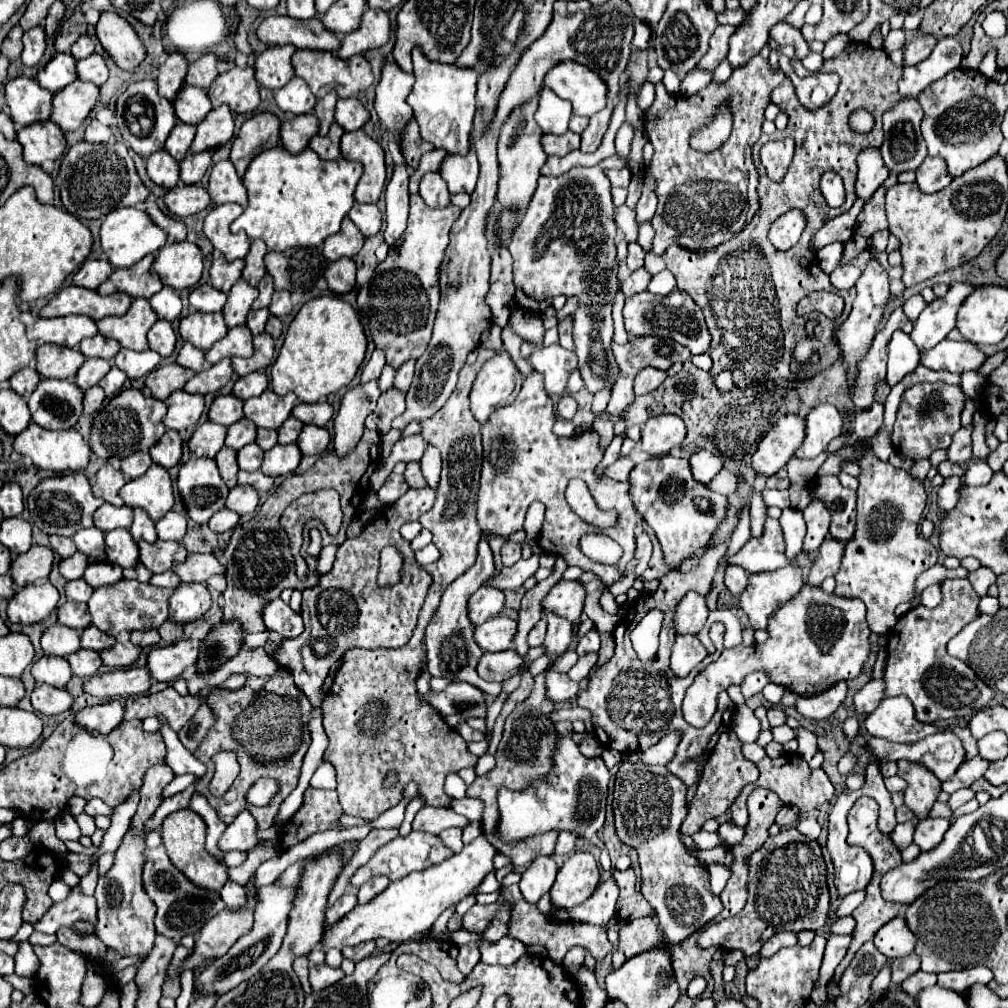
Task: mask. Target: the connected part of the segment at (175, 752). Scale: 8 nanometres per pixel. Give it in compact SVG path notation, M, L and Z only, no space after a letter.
M157 714L157 720L161 724L160 733L164 739L164 742L167 742L167 764L171 766L171 770L175 774L185 774L185 772L191 772L195 774L197 778L205 774L205 766L193 756L193 752L189 752L181 740L177 732L172 730L167 724L167 718Z

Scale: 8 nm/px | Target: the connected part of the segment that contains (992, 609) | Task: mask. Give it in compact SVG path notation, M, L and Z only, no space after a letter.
M984 596L981 598L981 604L979 604L979 610L981 610L981 614L995 614L997 610L999 610L999 602L997 602L997 598L993 596Z

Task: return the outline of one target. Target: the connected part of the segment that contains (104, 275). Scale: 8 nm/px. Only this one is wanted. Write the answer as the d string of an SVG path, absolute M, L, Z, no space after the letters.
M107 258L85 260L79 272L73 276L73 284L97 290L109 278L111 272L113 272L113 266L107 262Z

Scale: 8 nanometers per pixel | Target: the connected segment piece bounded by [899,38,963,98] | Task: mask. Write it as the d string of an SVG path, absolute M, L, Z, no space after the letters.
M941 38L931 52L931 58L917 66L905 66L899 80L901 98L917 98L929 84L943 78L947 72L961 66L963 48L957 38Z

